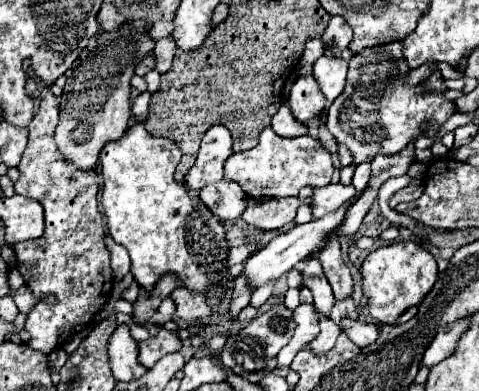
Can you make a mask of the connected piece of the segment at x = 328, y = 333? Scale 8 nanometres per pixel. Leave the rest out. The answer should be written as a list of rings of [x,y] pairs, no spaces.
[[[316,311],[316,317],[318,317],[318,325],[320,325],[320,333],[308,343],[308,349],[312,353],[326,353],[334,347],[338,335],[340,335],[340,329],[336,323],[332,323],[332,319],[320,315],[320,311]]]

